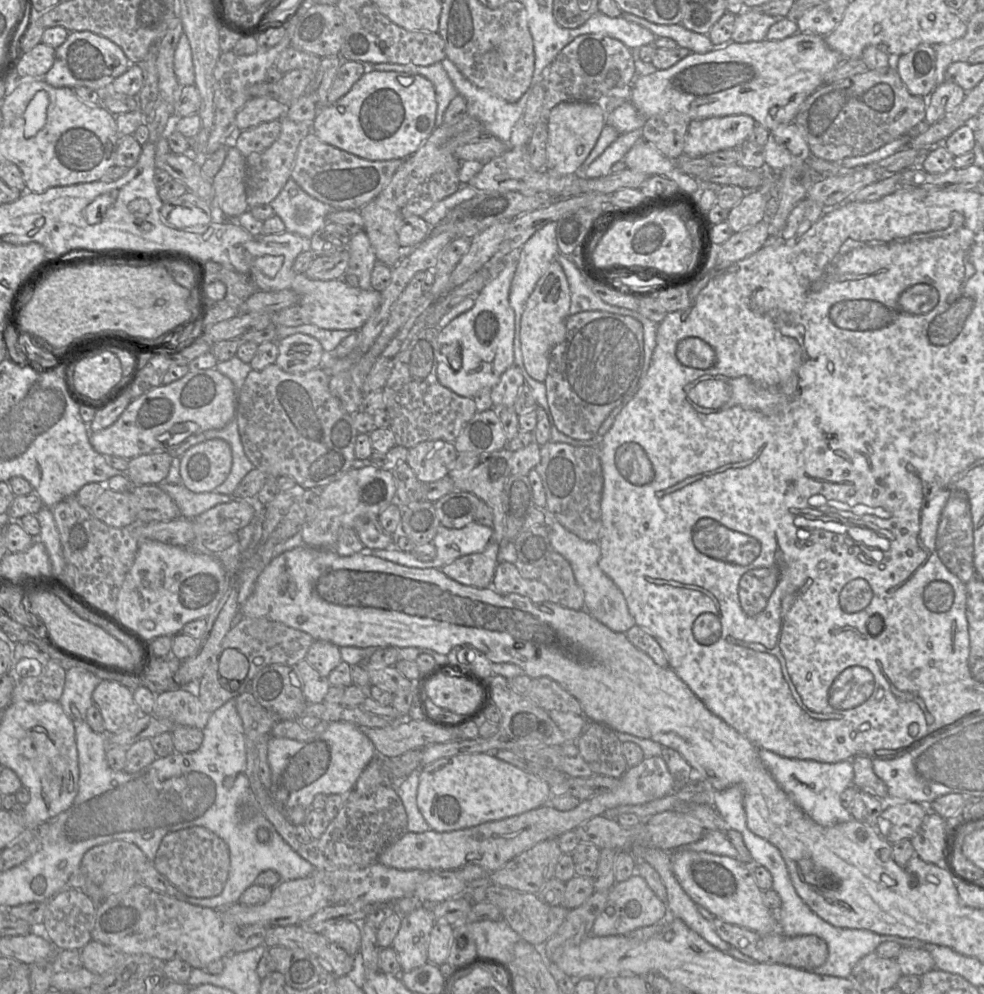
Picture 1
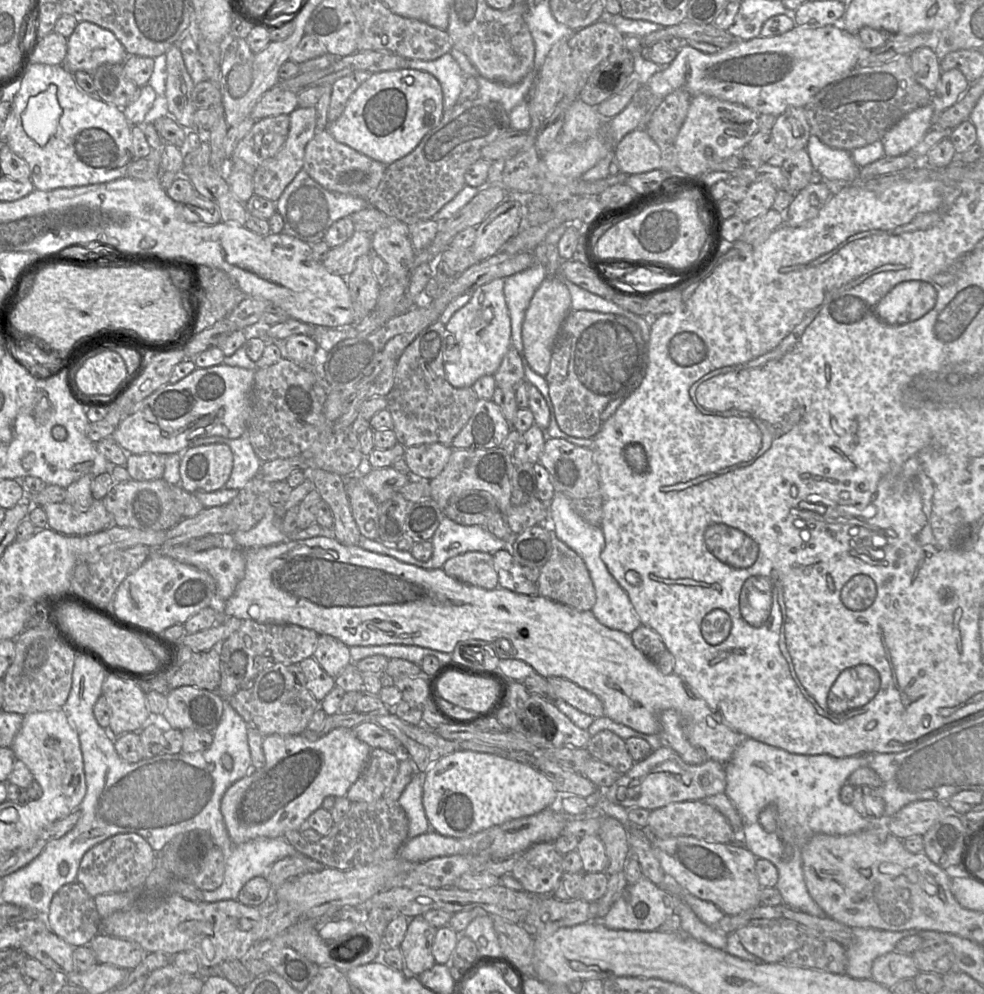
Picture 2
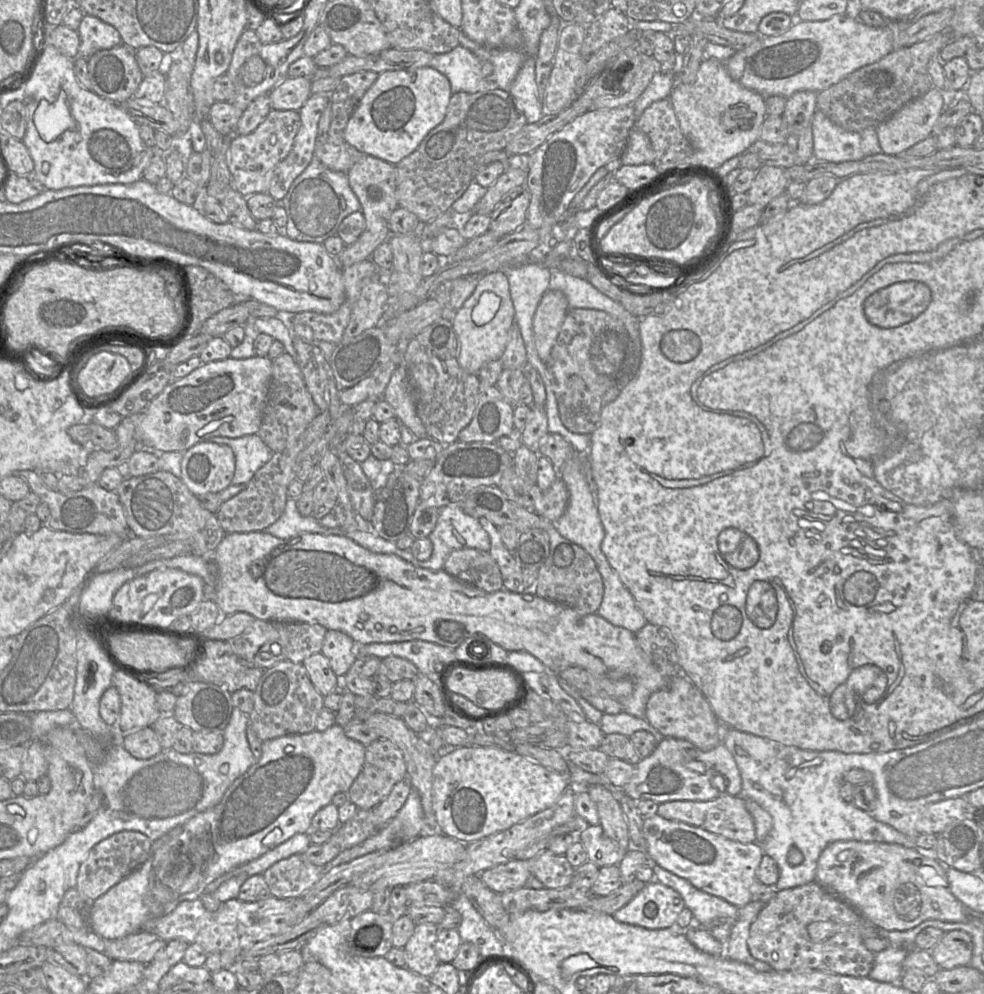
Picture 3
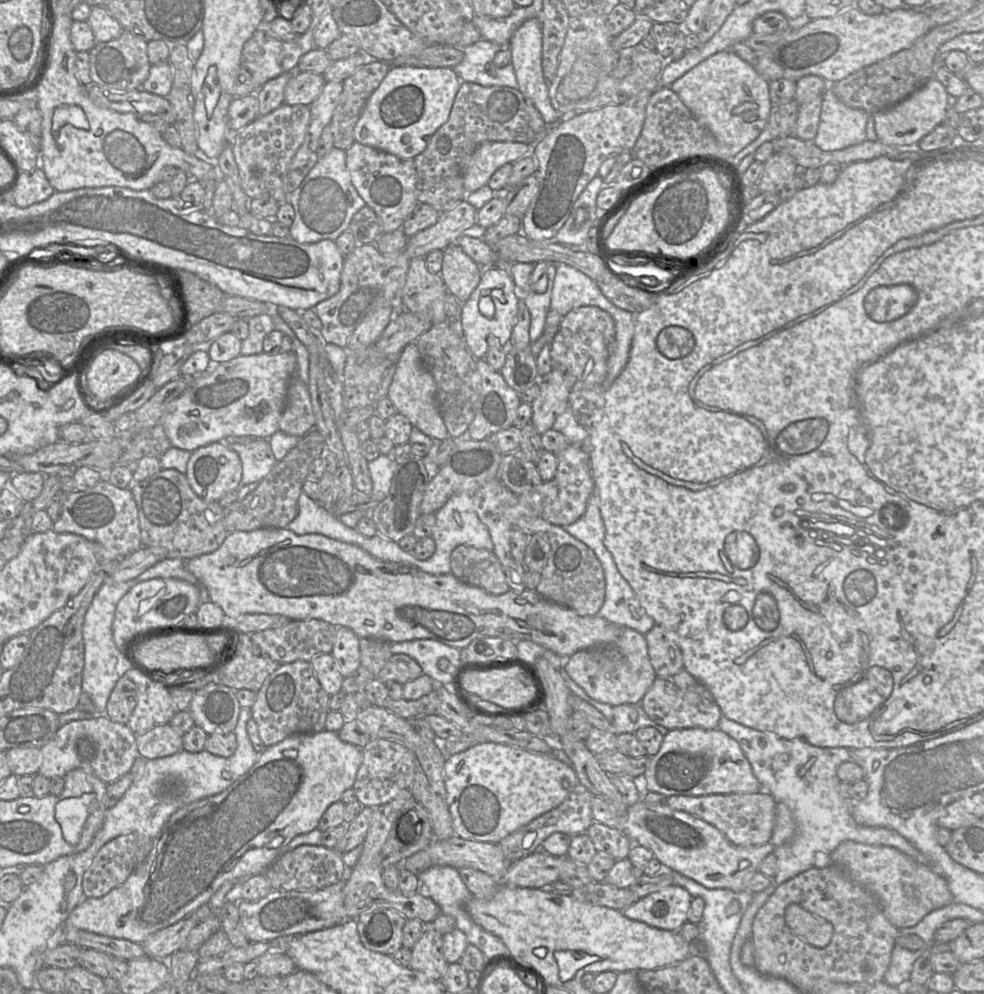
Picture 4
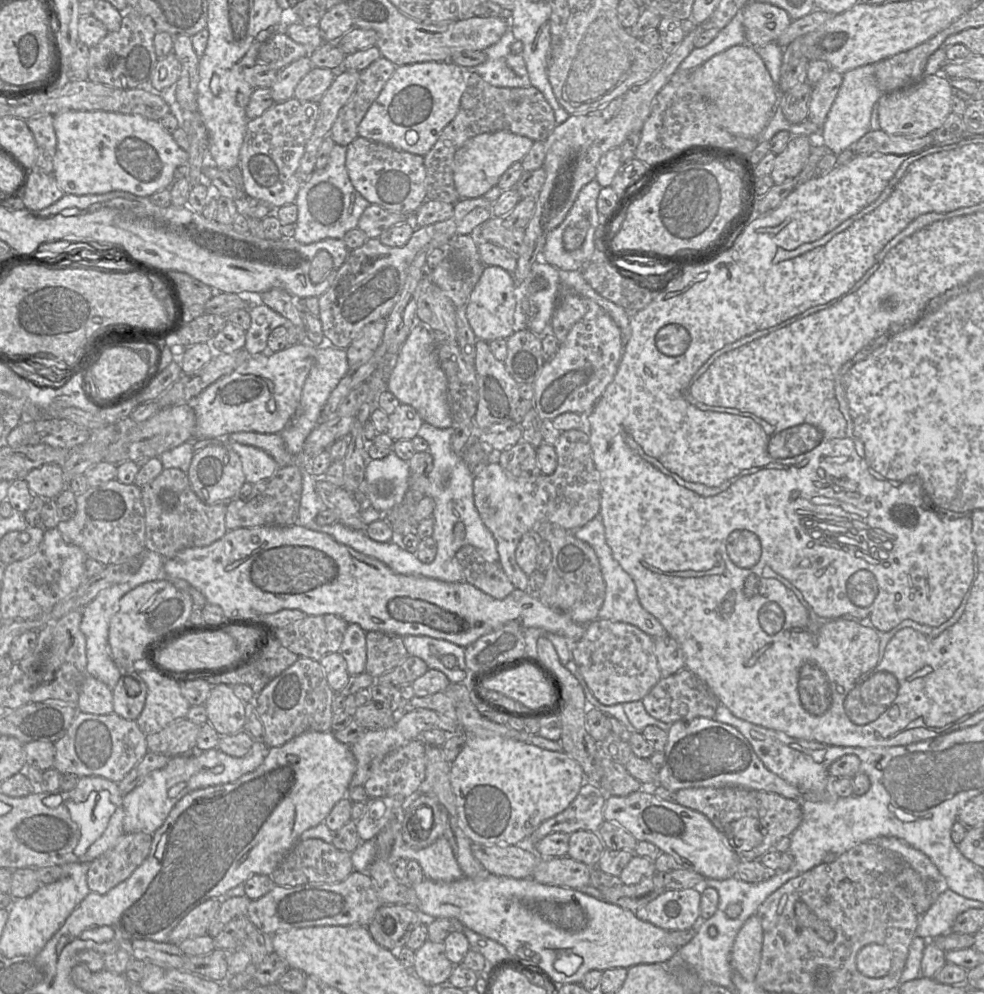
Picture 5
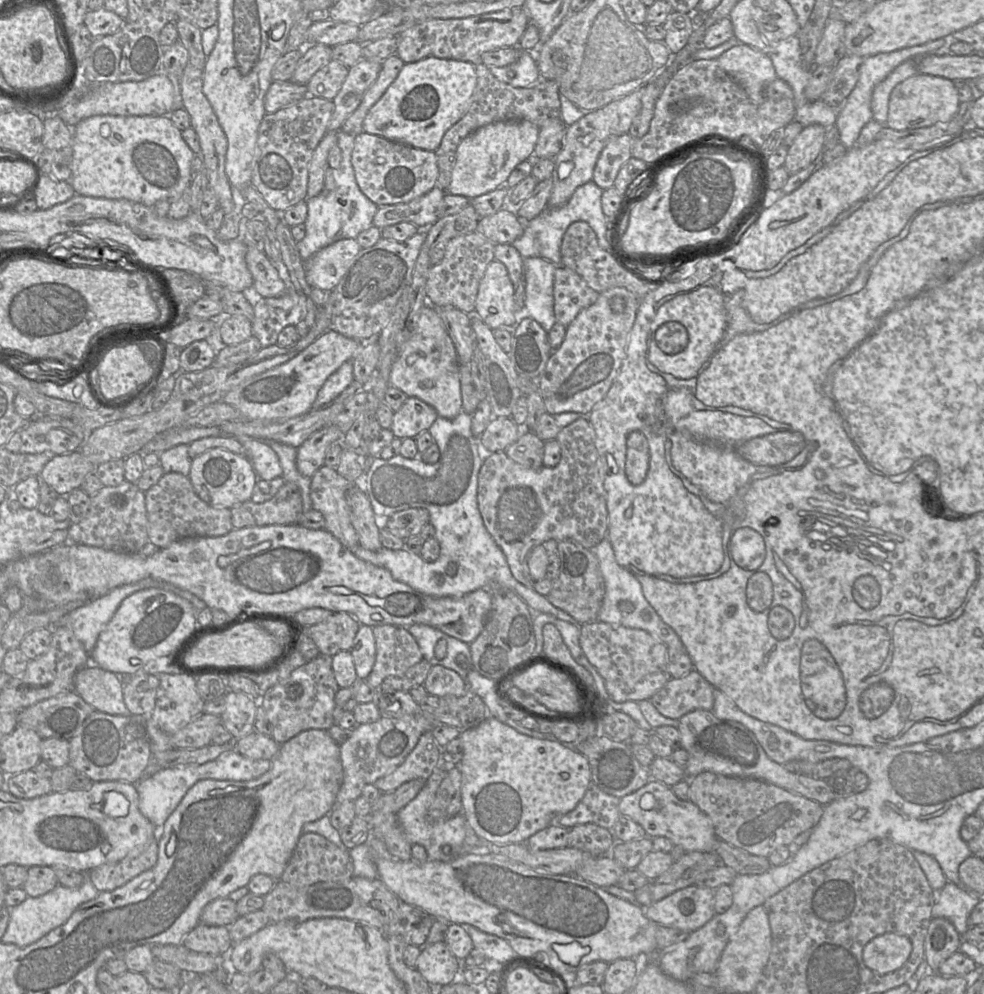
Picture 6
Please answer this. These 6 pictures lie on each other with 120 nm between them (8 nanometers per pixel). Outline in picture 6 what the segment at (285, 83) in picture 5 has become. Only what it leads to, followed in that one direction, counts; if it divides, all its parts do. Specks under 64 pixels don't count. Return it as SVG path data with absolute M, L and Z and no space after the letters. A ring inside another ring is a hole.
M309 44L303 48L303 55L292 76L292 81L306 85L311 77L332 60L332 47L322 44Z

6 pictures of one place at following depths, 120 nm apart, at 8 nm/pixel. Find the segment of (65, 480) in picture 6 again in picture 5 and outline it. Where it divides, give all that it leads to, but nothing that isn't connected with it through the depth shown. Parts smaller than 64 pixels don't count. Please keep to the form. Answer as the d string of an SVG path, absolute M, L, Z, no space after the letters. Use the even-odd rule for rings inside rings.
M48 463L31 470L25 477L30 491L34 496L45 500L56 497L67 488L60 464Z

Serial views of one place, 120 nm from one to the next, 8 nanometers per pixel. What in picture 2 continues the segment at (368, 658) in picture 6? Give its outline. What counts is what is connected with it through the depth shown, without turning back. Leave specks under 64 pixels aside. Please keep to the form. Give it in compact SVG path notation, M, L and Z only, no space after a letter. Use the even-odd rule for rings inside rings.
M319 635L313 657L333 678L351 663L349 647L330 635Z

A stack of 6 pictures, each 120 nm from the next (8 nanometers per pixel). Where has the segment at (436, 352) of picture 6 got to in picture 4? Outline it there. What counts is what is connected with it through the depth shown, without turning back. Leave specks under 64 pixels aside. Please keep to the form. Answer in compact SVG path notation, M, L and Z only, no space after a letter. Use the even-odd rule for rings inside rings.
M415 342L408 344L400 353L396 371L387 397L394 404L397 413L408 418L410 423L435 440L449 437L436 401L436 383L431 373L423 366Z

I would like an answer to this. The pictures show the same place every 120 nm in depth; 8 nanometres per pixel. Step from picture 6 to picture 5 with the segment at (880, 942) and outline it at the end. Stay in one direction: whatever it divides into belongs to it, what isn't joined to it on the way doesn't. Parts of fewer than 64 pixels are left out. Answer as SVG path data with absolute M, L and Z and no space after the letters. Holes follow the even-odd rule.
M866 945L856 956L857 970L868 978L885 977L889 973L891 966L892 953L884 945Z

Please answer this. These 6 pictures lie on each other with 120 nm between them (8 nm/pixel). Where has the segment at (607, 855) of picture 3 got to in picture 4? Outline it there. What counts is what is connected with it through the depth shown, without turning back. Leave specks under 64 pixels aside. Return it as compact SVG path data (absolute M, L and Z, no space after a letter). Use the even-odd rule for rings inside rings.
M593 822L586 831L592 840L597 852L605 852L616 861L628 858L634 843L616 829L608 827L600 822Z

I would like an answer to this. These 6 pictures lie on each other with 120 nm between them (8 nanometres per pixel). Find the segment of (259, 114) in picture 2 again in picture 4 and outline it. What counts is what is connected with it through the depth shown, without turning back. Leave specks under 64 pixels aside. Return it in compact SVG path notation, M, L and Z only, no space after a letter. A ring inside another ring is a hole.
M295 71L285 87L284 103L310 106L321 93L325 83L323 75Z

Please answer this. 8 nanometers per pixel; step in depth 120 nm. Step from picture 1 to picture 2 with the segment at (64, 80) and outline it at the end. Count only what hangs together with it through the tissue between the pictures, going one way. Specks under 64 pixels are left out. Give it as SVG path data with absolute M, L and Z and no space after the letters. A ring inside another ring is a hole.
M78 22L68 38L66 57L61 65L74 73L86 71L93 74L94 70L106 63L124 63L129 55L117 37L109 30L91 22Z

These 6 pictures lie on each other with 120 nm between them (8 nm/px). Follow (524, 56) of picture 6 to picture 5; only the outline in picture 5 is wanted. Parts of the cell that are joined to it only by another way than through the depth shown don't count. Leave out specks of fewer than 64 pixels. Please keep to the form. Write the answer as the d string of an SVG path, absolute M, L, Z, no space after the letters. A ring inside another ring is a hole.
M510 29L500 40L484 50L484 63L463 68L477 73L484 81L496 87L527 88L531 86L524 59L521 54L512 54L511 45L517 41Z

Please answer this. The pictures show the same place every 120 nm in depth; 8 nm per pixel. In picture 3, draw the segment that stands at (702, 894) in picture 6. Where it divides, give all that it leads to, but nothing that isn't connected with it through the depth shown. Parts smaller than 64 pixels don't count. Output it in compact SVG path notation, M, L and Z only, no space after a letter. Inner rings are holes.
M649 882L613 917L618 922L646 929L668 929L676 924L684 908L684 900L678 892L658 882Z

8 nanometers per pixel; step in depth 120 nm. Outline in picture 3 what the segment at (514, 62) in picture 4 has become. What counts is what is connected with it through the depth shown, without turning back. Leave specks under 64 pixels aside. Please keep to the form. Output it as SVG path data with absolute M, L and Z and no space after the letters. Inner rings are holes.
M528 57L524 61L509 91L528 124L543 118L544 106L539 98L535 79L535 57Z

